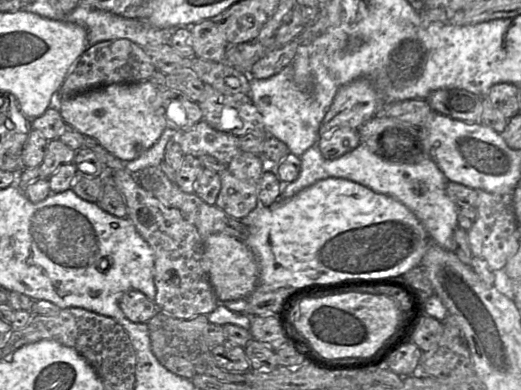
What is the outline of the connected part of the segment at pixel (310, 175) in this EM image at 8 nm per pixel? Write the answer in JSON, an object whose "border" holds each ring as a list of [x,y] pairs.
{"border":[[[362,143],[334,160],[325,159],[318,145],[314,145],[306,150],[300,159],[301,170],[298,178],[283,185],[278,201],[288,200],[301,190],[323,179],[350,180],[404,204],[423,224],[432,242],[445,250],[455,252],[453,234],[458,227],[459,207],[447,196],[448,180],[432,159],[425,159],[416,164],[393,164],[382,160]]]}

